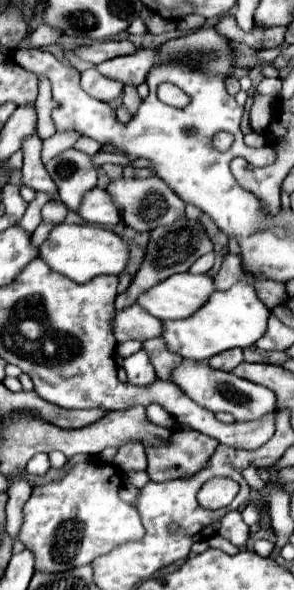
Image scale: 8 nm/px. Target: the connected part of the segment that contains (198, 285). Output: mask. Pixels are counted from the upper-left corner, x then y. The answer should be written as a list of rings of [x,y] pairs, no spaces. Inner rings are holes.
[[[177,273],[139,297],[139,305],[161,321],[193,315],[215,291],[211,275]]]

